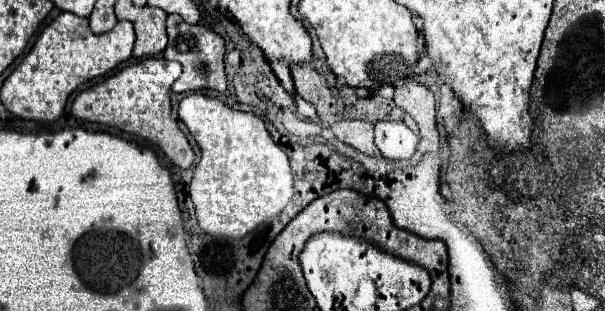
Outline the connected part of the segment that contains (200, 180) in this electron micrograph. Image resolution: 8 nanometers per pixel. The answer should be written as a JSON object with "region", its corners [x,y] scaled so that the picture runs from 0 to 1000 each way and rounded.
{"region":[[[327,296],[301,315],[294,373],[334,489],[314,585],[314,637],[324,669],[327,727],[340,752],[400,765],[473,669],[486,598],[479,514],[450,450],[433,379],[383,354],[360,315]]]}

